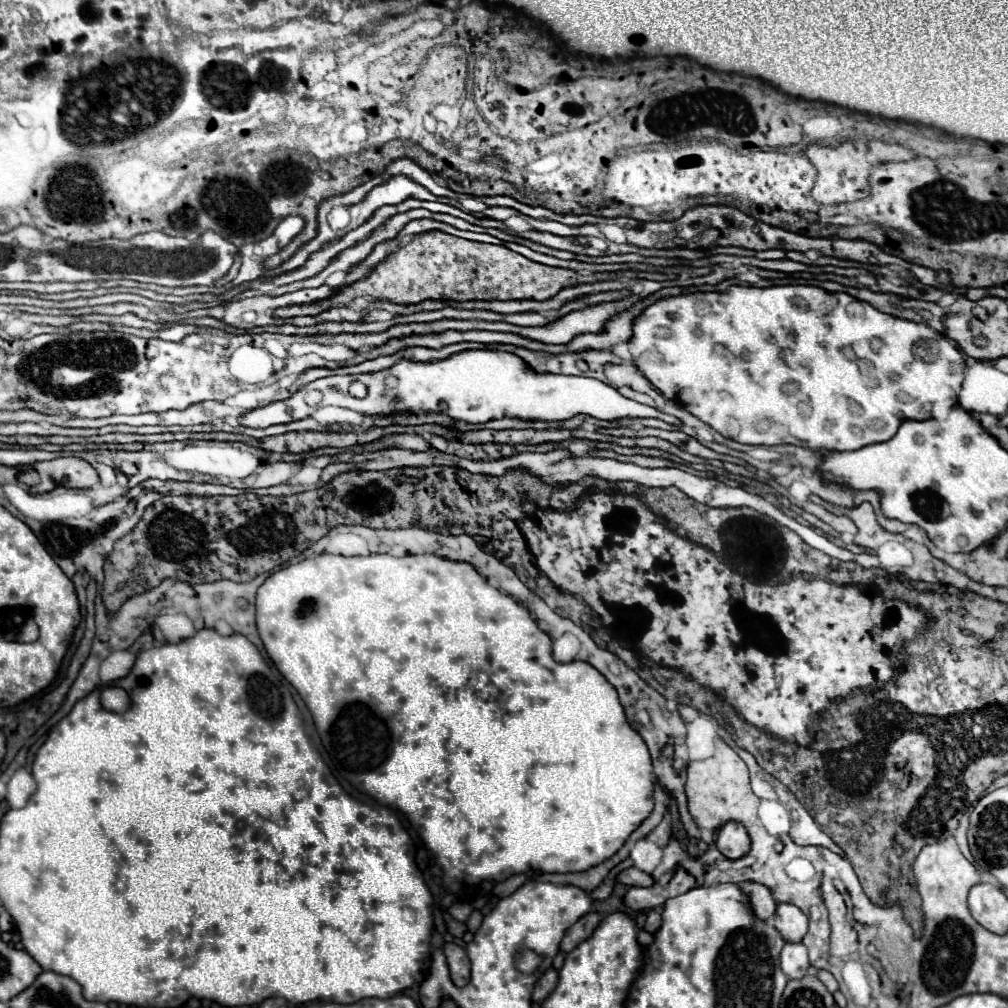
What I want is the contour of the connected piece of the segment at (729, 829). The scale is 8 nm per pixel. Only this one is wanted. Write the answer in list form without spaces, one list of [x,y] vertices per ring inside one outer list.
[[[730,821],[720,829],[716,847],[726,859],[740,859],[750,851],[750,837],[740,823]]]

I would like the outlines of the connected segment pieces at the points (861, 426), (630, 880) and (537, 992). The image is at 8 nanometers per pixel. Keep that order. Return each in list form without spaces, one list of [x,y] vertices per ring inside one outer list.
[[[736,285],[726,293],[688,293],[688,295],[662,299],[646,307],[642,315],[634,321],[634,335],[632,341],[628,341],[628,349],[634,357],[636,367],[648,377],[648,381],[656,389],[660,389],[660,393],[664,393],[666,399],[680,403],[688,413],[708,423],[720,435],[746,445],[790,443],[798,447],[808,447],[812,451],[822,451],[822,449],[856,451],[866,445],[892,439],[904,419],[922,421],[930,417],[946,417],[948,409],[956,405],[956,393],[960,391],[966,371],[964,355],[956,349],[956,345],[952,345],[946,337],[942,337],[928,325],[886,315],[874,309],[872,305],[850,297],[848,293],[828,293],[812,285],[782,285],[768,289]]]
[[[634,867],[622,871],[622,873],[618,875],[618,881],[624,883],[624,885],[628,885],[628,887],[632,887],[632,885],[634,885],[634,887],[652,887],[652,885],[654,885],[654,879],[652,879],[650,873],[638,871],[638,869],[634,869]]]
[[[548,969],[548,971],[538,979],[538,983],[536,983],[536,987],[534,987],[534,993],[532,993],[532,1001],[534,1001],[534,1003],[542,1003],[542,1001],[548,997],[548,993],[556,987],[556,981],[558,981],[558,971],[556,971],[556,969]]]

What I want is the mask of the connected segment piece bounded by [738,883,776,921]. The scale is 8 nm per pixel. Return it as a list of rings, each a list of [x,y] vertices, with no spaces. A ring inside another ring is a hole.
[[[740,883],[738,885],[742,889],[742,893],[748,895],[750,899],[750,905],[752,905],[752,911],[758,919],[762,921],[768,921],[770,917],[774,917],[776,913],[776,903],[772,899],[772,893],[768,887],[760,885],[760,883]]]

